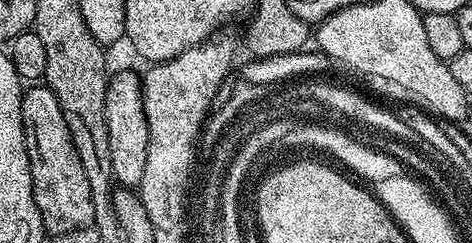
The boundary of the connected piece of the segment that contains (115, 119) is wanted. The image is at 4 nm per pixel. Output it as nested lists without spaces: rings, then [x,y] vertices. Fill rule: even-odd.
[[[122,70],[106,83],[104,104],[108,124],[108,144],[112,156],[112,172],[119,187],[136,188],[144,176],[144,163],[148,160],[148,128],[144,116],[142,78],[130,70]]]

